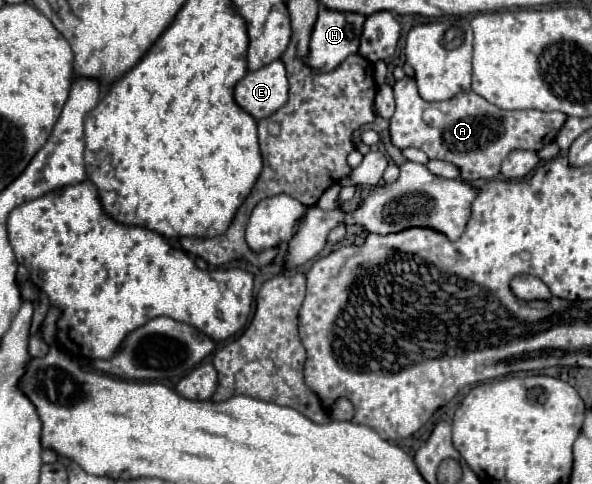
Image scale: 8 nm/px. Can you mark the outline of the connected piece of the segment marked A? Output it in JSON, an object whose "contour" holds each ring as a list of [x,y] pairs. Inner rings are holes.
{"contour":[[[402,78],[394,84],[394,100],[396,100],[396,112],[390,118],[390,140],[396,148],[420,148],[426,152],[430,160],[444,160],[460,168],[460,180],[474,182],[480,178],[496,178],[500,174],[502,160],[512,150],[542,150],[546,144],[554,142],[562,124],[566,122],[566,114],[562,112],[542,112],[542,110],[502,110],[490,102],[486,102],[482,96],[474,92],[462,92],[450,100],[444,102],[426,102],[418,96],[416,82],[412,78]]]}

